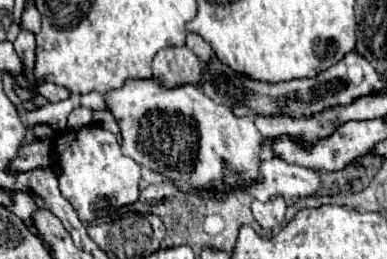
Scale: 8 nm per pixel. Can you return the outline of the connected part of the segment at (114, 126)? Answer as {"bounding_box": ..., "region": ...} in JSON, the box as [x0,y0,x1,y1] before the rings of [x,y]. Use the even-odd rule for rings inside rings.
{"bounding_box":[92,110,120,136],"region":[[[93,110],[92,118],[104,129],[111,131],[116,136],[120,135],[119,125],[109,110]]]}

